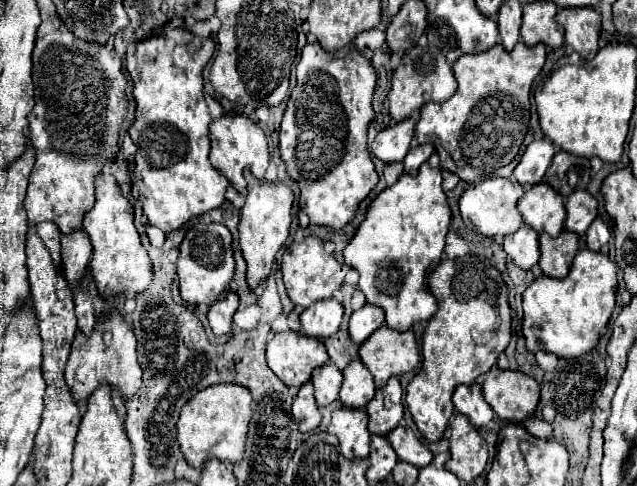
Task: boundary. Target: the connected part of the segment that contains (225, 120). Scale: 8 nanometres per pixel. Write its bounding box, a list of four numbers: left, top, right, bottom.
[209,112,269,196]

